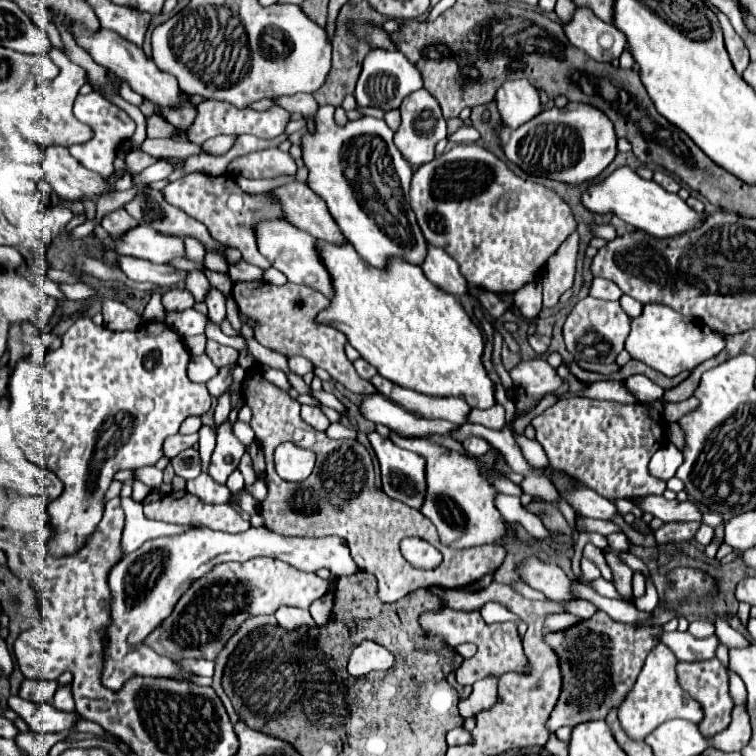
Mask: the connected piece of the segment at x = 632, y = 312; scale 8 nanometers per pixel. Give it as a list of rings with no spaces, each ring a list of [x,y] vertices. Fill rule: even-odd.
[[[623,296],[623,298],[621,298],[621,308],[627,312],[629,318],[637,318],[637,316],[643,312],[643,304],[637,302],[637,300],[631,298],[631,296]]]

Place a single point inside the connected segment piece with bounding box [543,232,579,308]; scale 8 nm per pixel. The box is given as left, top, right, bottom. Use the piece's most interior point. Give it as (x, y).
(560, 270)

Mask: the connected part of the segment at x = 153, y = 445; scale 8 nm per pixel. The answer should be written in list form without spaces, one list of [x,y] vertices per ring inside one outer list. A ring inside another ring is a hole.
[[[79,316],[75,320],[75,324],[63,334],[63,346],[59,350],[53,350],[53,352],[47,352],[47,358],[45,358],[45,366],[43,366],[43,372],[41,372],[41,390],[43,390],[43,398],[41,398],[41,406],[39,406],[39,412],[41,412],[41,418],[37,418],[39,426],[29,426],[29,428],[19,428],[15,430],[15,420],[11,422],[13,426],[13,434],[15,434],[15,442],[17,446],[23,450],[25,458],[31,460],[33,464],[41,464],[45,466],[47,470],[51,470],[61,482],[63,482],[63,494],[51,502],[49,506],[49,512],[51,512],[51,524],[55,526],[55,536],[47,542],[47,548],[55,554],[55,556],[61,556],[61,554],[73,554],[79,546],[83,546],[83,542],[87,540],[87,534],[91,534],[91,530],[95,530],[95,526],[99,524],[101,520],[101,514],[103,514],[103,494],[107,492],[111,480],[113,480],[113,474],[119,472],[119,470],[127,470],[127,468],[139,468],[139,466],[153,466],[163,454],[161,454],[161,448],[163,448],[163,442],[167,436],[173,436],[179,432],[179,426],[183,424],[185,418],[189,416],[201,416],[205,414],[209,408],[211,408],[211,394],[207,390],[205,384],[195,384],[187,378],[187,364],[189,364],[189,352],[183,344],[183,338],[171,330],[167,324],[163,322],[143,322],[139,330],[135,332],[111,332],[109,328],[101,328],[101,326],[95,326],[93,320],[89,316]]]

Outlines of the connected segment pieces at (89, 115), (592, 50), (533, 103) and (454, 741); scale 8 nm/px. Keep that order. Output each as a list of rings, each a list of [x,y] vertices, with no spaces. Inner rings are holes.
[[[91,92],[91,94],[87,94],[87,96],[77,96],[73,112],[75,112],[75,118],[77,118],[77,120],[81,120],[81,122],[85,122],[85,124],[89,124],[89,126],[93,128],[95,136],[93,136],[89,142],[85,142],[85,144],[71,146],[71,150],[69,150],[71,156],[73,156],[75,160],[79,160],[85,168],[89,168],[89,170],[101,174],[103,178],[109,178],[109,176],[115,172],[113,162],[115,162],[117,150],[119,150],[119,146],[121,146],[125,140],[129,140],[129,138],[133,136],[133,132],[135,132],[135,122],[129,118],[129,114],[127,114],[125,110],[113,106],[111,102],[107,102],[107,100],[105,100],[103,96],[99,96],[97,92]]]
[[[577,8],[575,18],[563,26],[563,30],[573,46],[587,52],[597,62],[613,62],[623,52],[623,34],[619,34],[613,24],[599,20],[589,8]],[[603,36],[613,38],[613,42],[603,46]]]
[[[507,80],[495,96],[501,122],[509,128],[519,128],[541,112],[541,100],[535,86],[527,80]]]
[[[453,728],[447,732],[447,744],[449,746],[461,746],[461,744],[467,744],[469,740],[471,740],[471,736],[463,728]]]

